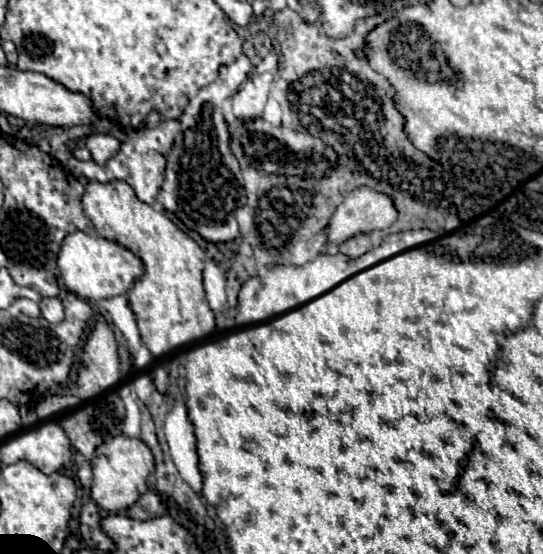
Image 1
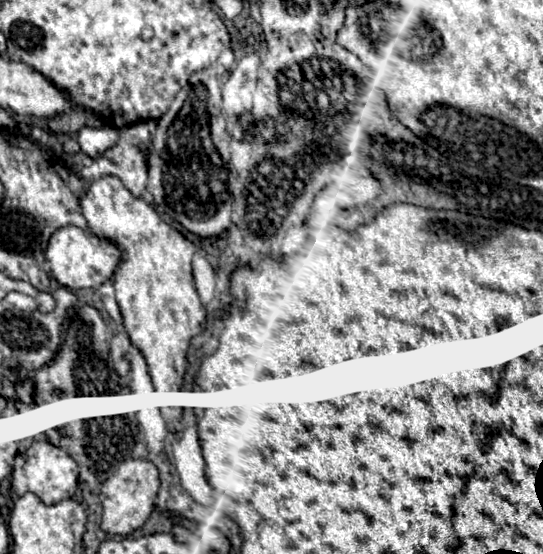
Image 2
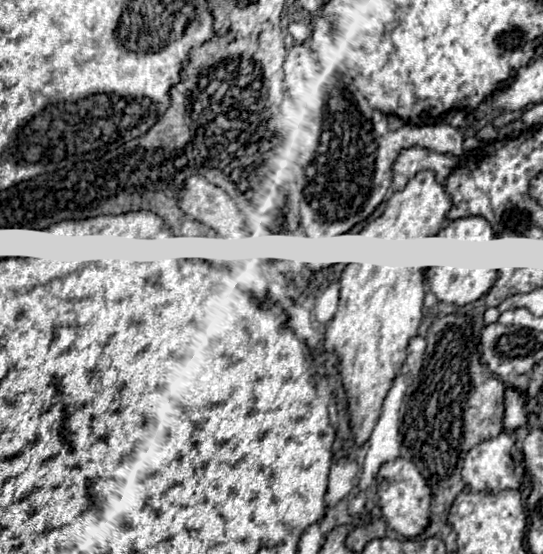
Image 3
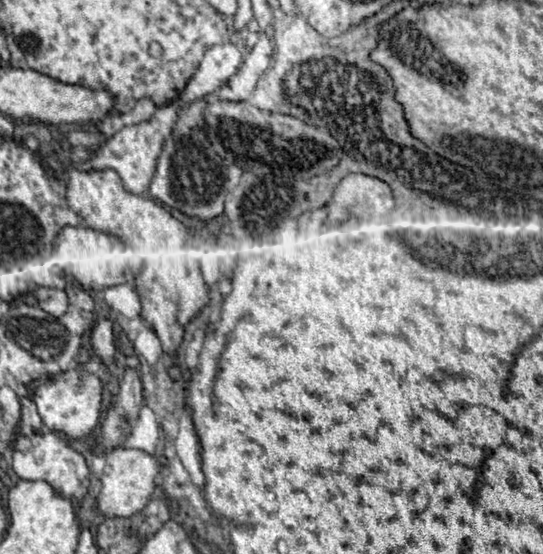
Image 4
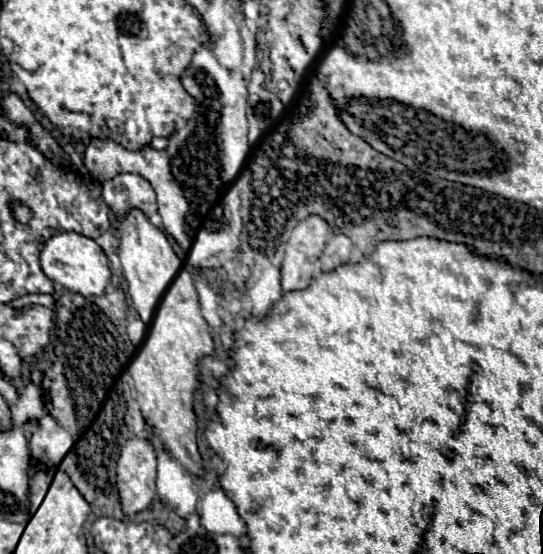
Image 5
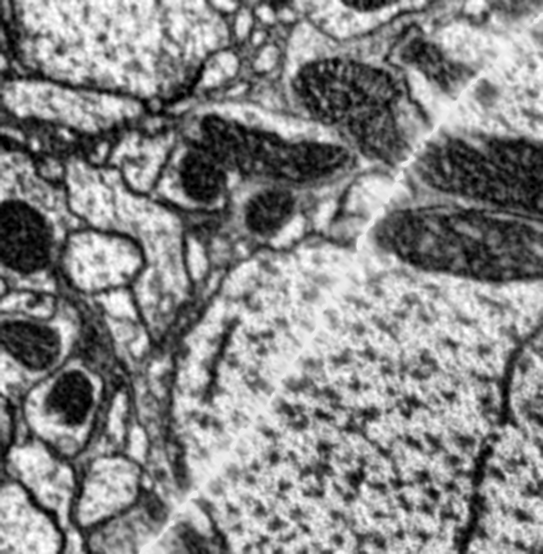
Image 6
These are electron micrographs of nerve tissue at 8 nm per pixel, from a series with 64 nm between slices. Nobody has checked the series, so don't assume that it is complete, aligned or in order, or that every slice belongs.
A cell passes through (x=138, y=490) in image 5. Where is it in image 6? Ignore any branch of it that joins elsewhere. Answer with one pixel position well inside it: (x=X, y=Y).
(x=113, y=485)

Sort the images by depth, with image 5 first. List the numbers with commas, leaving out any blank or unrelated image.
5, 3, 2, 1, 4, 6

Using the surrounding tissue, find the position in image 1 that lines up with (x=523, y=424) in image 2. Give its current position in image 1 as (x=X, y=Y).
(x=513, y=410)

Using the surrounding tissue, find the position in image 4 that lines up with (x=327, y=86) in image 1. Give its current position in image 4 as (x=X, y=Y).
(x=315, y=79)

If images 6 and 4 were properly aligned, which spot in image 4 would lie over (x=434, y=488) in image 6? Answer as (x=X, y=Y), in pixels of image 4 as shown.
(x=438, y=491)

